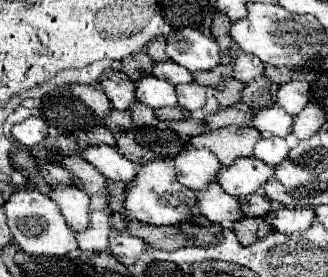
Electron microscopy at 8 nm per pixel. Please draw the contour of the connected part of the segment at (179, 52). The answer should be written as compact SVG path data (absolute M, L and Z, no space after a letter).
M193 28L169 34L167 54L173 62L185 66L189 72L205 72L221 64L221 50L217 42Z

